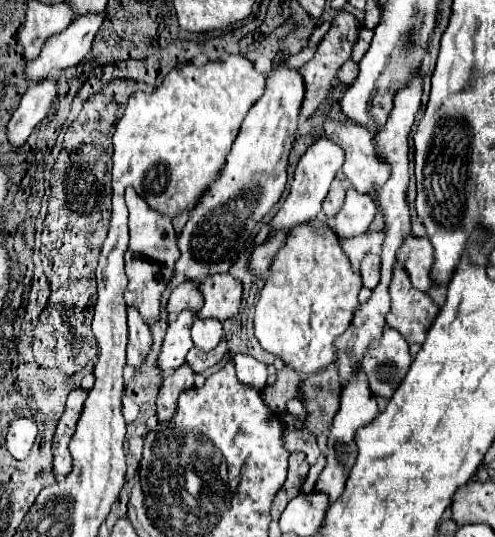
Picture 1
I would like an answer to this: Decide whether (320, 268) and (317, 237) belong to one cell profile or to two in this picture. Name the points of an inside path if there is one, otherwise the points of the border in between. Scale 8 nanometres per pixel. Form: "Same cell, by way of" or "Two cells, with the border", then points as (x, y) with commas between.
Same cell, by way of (321, 259)

